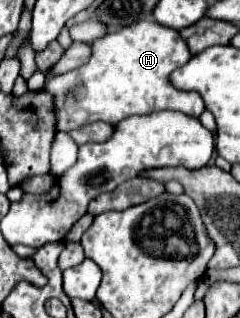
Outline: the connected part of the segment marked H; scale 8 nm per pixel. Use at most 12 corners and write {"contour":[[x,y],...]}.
{"contour":[[152,20],[92,42],[90,60],[52,76],[56,130],[178,110],[200,94],[168,76],[192,58]]}

